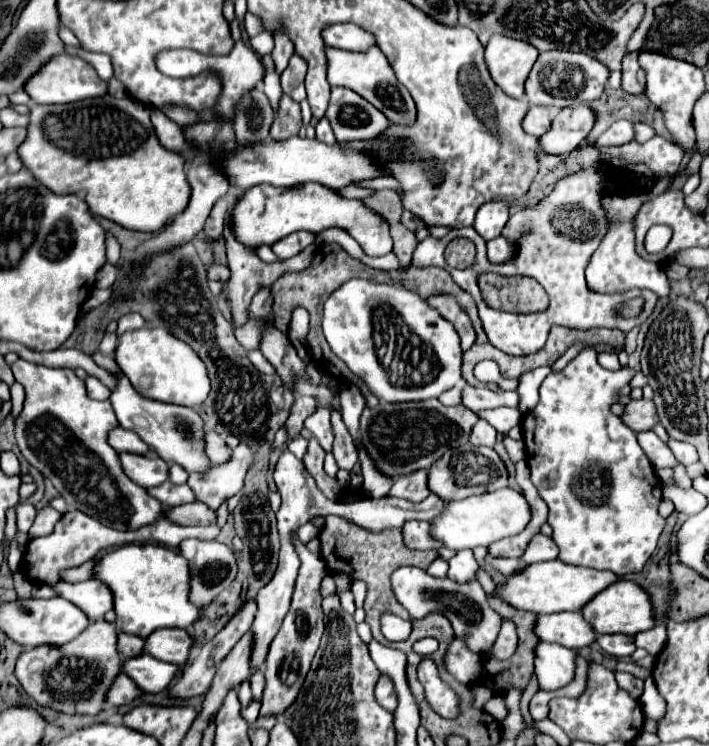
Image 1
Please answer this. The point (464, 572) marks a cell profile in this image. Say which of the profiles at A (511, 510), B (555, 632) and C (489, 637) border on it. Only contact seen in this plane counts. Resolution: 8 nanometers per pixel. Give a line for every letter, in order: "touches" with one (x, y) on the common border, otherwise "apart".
A: touches (465, 549)
B: apart
C: touches (460, 583)

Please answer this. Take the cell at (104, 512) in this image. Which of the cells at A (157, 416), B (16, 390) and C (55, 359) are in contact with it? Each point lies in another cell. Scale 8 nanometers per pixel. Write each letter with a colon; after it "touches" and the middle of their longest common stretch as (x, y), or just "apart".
A: touches (114, 411)
B: touches (24, 398)
C: touches (45, 365)

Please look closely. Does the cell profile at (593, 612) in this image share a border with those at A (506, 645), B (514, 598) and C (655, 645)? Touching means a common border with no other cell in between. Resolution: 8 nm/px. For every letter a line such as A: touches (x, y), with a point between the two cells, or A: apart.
A: apart
B: touches (600, 592)
C: touches (645, 631)

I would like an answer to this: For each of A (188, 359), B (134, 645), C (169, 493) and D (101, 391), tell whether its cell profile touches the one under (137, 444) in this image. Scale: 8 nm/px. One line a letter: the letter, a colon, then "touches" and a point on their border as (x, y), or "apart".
A: apart
B: apart
C: apart
D: apart

